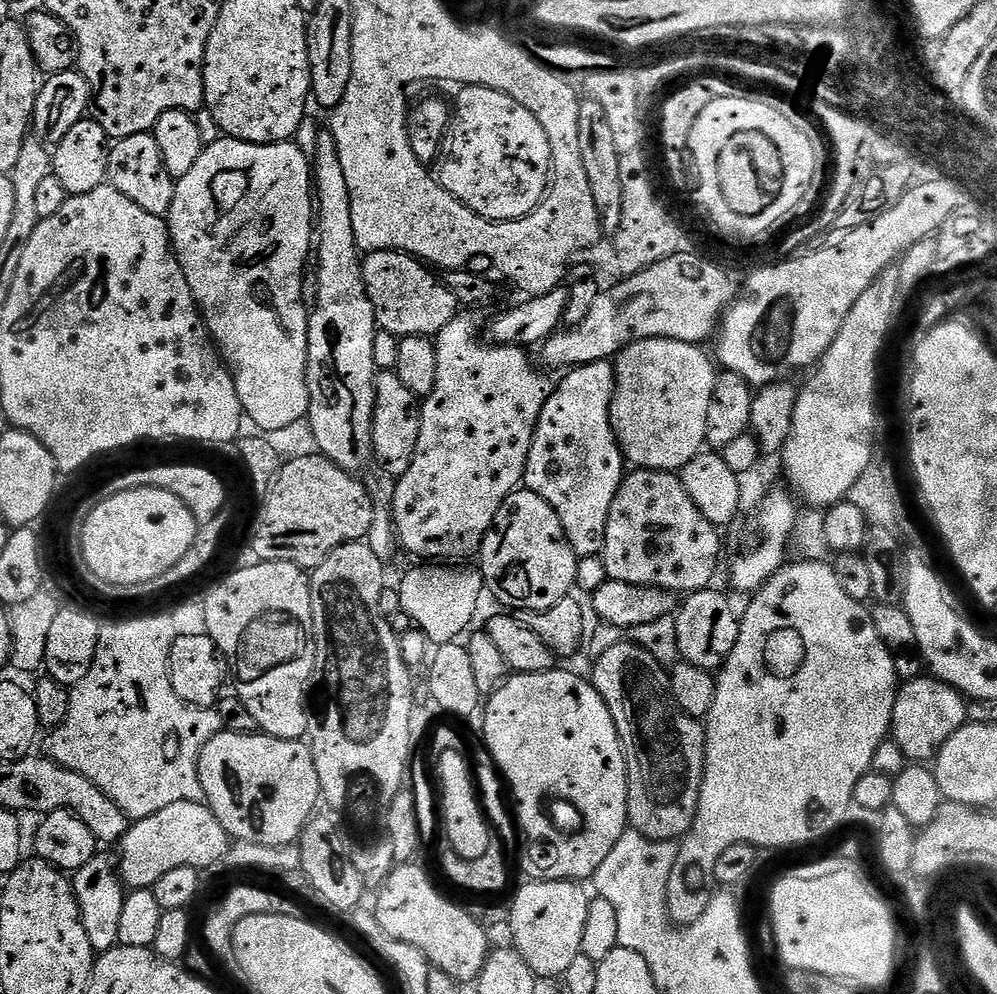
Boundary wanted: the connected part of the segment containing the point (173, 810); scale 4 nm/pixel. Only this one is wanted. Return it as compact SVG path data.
M200 800L174 802L174 806L166 806L166 810L150 814L150 818L129 823L128 833L118 845L120 876L129 889L152 889L158 878L162 878L169 870L178 870L178 866L207 870L211 864L223 858L228 844L228 831L222 822L218 822L207 803Z

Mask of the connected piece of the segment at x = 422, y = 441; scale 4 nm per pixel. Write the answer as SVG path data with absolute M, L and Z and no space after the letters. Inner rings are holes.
M468 314L456 315L456 317L454 317L453 320L441 330L441 332L436 333L434 337L436 341L436 349L438 350L438 379L434 381L434 390L432 391L431 396L423 397L422 403L420 404L420 433L418 434L418 446L414 450L414 458L410 462L410 470L406 470L406 474L402 474L398 477L396 480L396 489L394 490L393 522L395 524L395 539L398 541L401 549L404 547L406 551L413 552L413 554L416 556L425 556L423 559L428 562L464 562L469 559L467 556L475 557L477 553L479 553L480 543L484 541L486 534L490 529L492 529L492 523L498 514L498 510L502 506L502 502L506 497L508 497L508 495L510 495L511 492L517 491L517 489L519 489L524 483L524 471L526 470L526 462L528 461L530 446L532 445L532 439L534 438L534 430L536 429L538 418L542 414L542 406L546 406L546 402L548 401L548 393L550 391L550 383L548 384L547 378L543 376L545 373L541 371L539 367L536 369L535 366L532 365L532 360L527 356L526 353L524 353L527 351L525 351L523 347L515 344L493 344L491 342L485 342L485 344L483 344L483 342L480 341L479 326L476 325L470 317L464 315Z

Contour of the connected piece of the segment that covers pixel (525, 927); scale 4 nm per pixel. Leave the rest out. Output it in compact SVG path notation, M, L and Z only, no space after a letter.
M534 880L524 882L510 901L507 927L512 928L512 940L516 953L530 966L530 970L538 978L544 976L563 977L564 971L570 967L570 961L578 958L582 946L582 930L586 930L586 914L588 913L589 893L583 892L581 885L575 880Z

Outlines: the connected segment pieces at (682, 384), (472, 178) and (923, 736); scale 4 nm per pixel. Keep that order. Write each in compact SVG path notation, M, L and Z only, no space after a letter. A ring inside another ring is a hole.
M640 340L637 344L630 344L623 348L619 356L615 357L614 367L616 370L616 385L612 395L612 405L609 406L612 429L616 435L616 441L624 452L625 461L637 469L653 468L656 472L679 473L680 469L686 466L686 462L693 460L699 452L706 448L706 414L710 414L710 402L714 398L714 386L718 375L717 365L713 357L704 353L705 349L698 344L687 344L677 340Z
M450 77L444 94L442 124L448 136L440 138L440 148L434 148L430 160L417 160L420 169L426 170L428 178L441 192L449 199L457 199L467 211L475 212L478 219L494 226L523 222L539 211L544 195L554 190L556 151L550 146L548 128L532 108L487 82Z
M935 678L909 680L899 685L894 702L894 714L890 736L901 748L902 754L912 762L932 762L940 753L941 746L959 728L969 723L969 701L960 695L957 688L951 688Z

